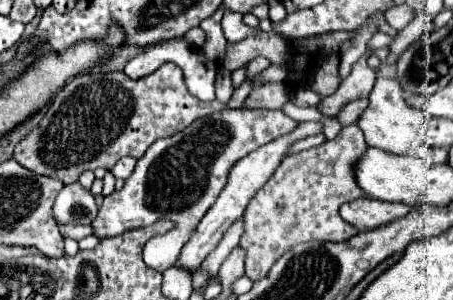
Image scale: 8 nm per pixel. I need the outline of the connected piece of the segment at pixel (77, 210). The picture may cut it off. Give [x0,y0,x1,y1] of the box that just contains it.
[53,182,97,224]

